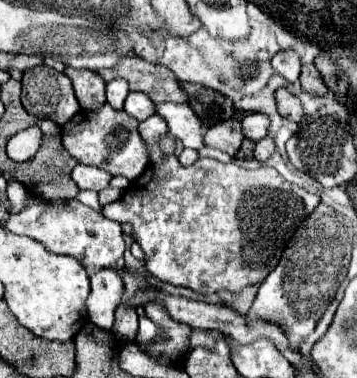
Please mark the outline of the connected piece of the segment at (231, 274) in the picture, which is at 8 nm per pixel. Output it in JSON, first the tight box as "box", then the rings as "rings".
{"box":[103,113,319,293],"rings":[[[157,113],[139,123],[139,133],[147,147],[151,147],[149,165],[141,177],[129,183],[121,199],[103,207],[103,215],[107,219],[133,225],[135,241],[145,251],[147,271],[161,281],[183,285],[199,293],[217,289],[241,291],[247,285],[261,283],[279,263],[289,237],[297,231],[297,225],[319,205],[319,195],[289,183],[273,167],[251,171],[235,165],[233,161],[221,163],[211,157],[201,157],[191,167],[183,167],[175,155],[163,155],[161,151],[161,137],[169,135],[169,127]]]}

